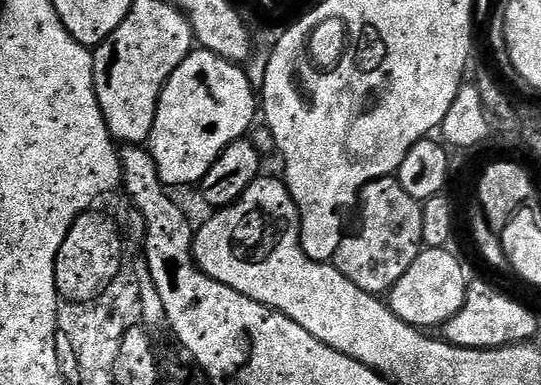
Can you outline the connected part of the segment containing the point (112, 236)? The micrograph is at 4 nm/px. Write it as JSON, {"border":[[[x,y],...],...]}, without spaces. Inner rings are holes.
{"border":[[[94,209],[86,210],[81,214],[81,221],[77,223],[73,234],[69,236],[69,241],[63,241],[63,249],[59,249],[59,257],[55,265],[55,277],[57,278],[57,289],[60,298],[65,301],[88,305],[93,299],[99,298],[106,287],[112,286],[117,275],[123,271],[121,266],[121,231],[117,228],[117,223],[113,219],[108,219],[105,215],[100,215]]]}

